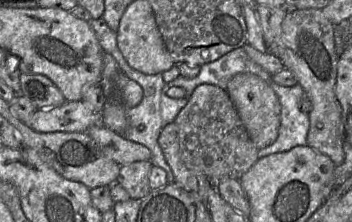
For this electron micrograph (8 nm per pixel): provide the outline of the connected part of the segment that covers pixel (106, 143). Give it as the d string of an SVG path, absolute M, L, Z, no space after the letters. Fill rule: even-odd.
M102 124L90 127L86 133L108 158L121 167L138 161L151 160L151 151L146 146L127 140Z

